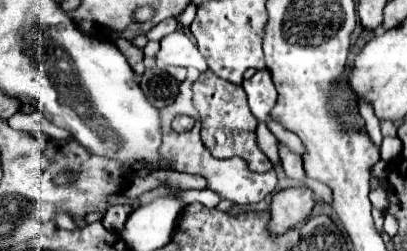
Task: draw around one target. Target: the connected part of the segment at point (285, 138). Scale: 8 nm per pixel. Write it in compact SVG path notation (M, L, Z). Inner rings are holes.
M269 121L269 129L273 131L273 135L283 143L283 145L287 145L293 153L297 153L297 155L305 155L305 151L303 151L303 145L301 145L301 139L295 135L295 133L291 133L291 131L285 131L281 125L277 125L275 121Z

